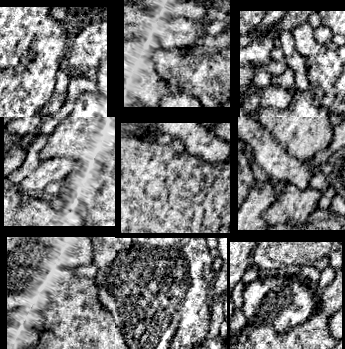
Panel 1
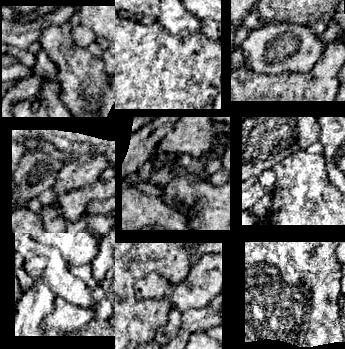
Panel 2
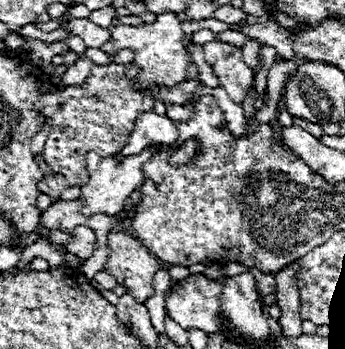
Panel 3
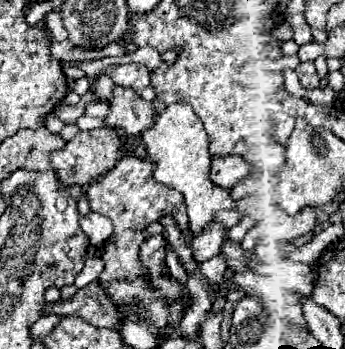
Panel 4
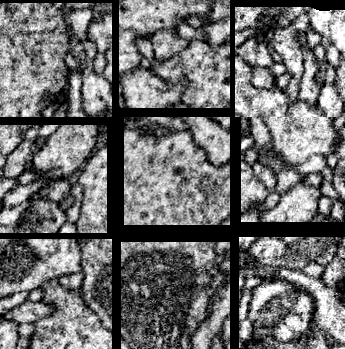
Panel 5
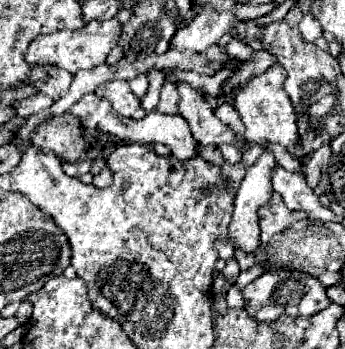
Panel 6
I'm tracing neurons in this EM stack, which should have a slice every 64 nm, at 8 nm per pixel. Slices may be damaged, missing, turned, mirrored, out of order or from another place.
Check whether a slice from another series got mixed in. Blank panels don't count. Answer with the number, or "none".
none

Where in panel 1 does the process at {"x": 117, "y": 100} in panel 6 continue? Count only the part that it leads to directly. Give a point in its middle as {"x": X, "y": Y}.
{"x": 143, "y": 84}

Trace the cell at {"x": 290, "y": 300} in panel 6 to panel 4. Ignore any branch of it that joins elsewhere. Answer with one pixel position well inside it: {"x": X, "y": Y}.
{"x": 255, "y": 333}

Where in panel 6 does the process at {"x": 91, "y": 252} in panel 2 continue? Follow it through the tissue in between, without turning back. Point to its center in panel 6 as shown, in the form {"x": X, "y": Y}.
{"x": 262, "y": 102}

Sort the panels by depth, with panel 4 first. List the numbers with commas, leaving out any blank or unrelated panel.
4, 3, 5, 1, 2, 6

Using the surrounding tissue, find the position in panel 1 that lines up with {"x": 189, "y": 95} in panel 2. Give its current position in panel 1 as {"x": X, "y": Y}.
{"x": 206, "y": 219}

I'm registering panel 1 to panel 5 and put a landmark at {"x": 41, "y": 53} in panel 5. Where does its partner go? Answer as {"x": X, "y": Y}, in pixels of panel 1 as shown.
{"x": 32, "y": 63}

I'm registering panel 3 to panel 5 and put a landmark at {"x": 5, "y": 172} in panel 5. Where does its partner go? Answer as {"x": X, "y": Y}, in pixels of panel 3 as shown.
{"x": 148, "y": 332}

